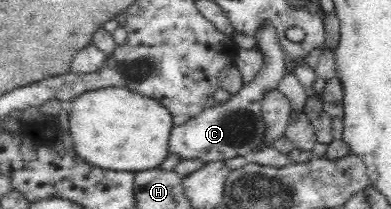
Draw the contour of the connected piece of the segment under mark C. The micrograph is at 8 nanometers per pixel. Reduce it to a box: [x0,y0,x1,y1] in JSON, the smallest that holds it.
[167,23,286,163]

